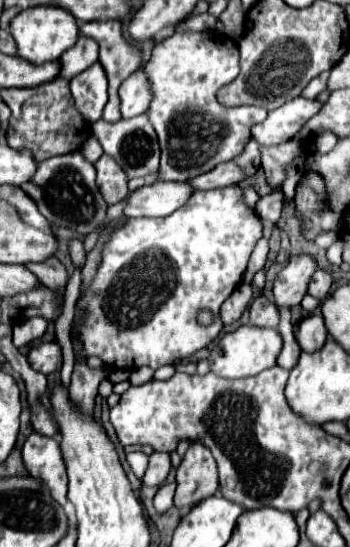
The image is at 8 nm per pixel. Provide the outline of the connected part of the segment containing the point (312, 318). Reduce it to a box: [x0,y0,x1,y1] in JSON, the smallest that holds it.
[295,314,327,352]

